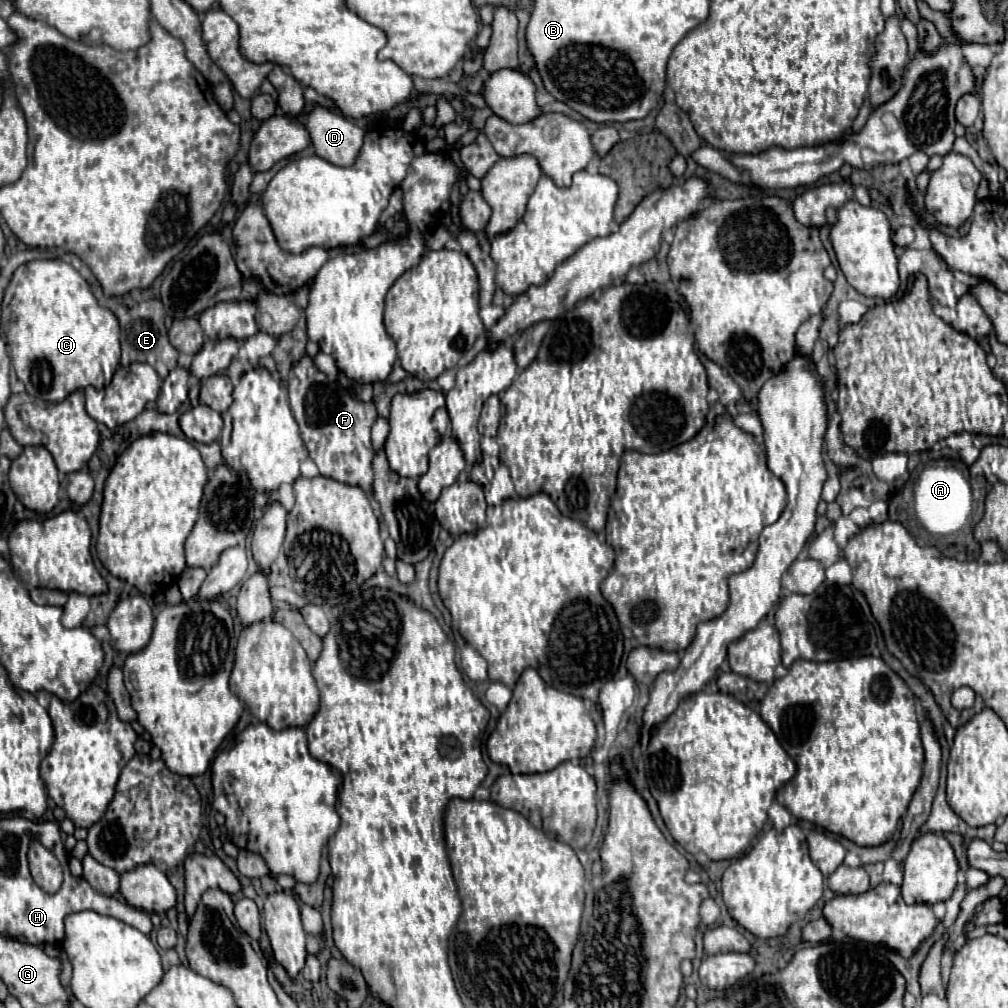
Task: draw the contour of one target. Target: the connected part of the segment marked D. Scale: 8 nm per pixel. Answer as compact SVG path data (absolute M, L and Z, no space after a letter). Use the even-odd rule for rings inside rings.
M315 107L305 123L315 153L333 165L351 165L363 145L363 129L337 111Z

